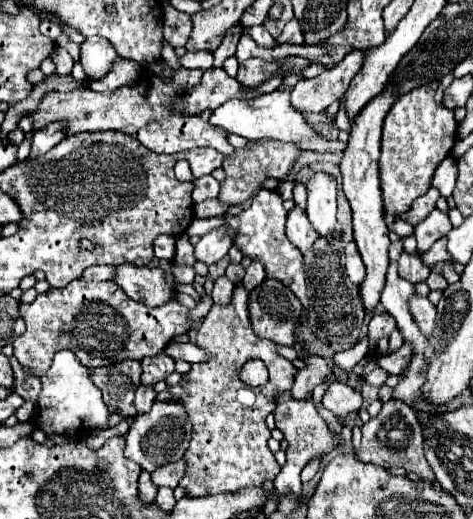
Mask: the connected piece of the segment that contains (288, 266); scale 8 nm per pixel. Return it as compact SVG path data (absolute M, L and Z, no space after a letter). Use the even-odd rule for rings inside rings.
M259 189L259 193L253 197L253 203L249 209L241 211L239 215L231 219L223 217L211 217L211 219L193 219L193 223L187 229L187 235L205 235L209 229L221 227L229 223L235 229L235 245L243 251L243 255L251 257L253 261L261 261L265 265L265 273L269 279L283 281L293 295L303 303L303 307L309 307L307 299L307 287L305 287L305 271L303 271L303 255L301 251L287 239L285 235L285 219L287 211L283 209L283 201L277 191L271 189Z

